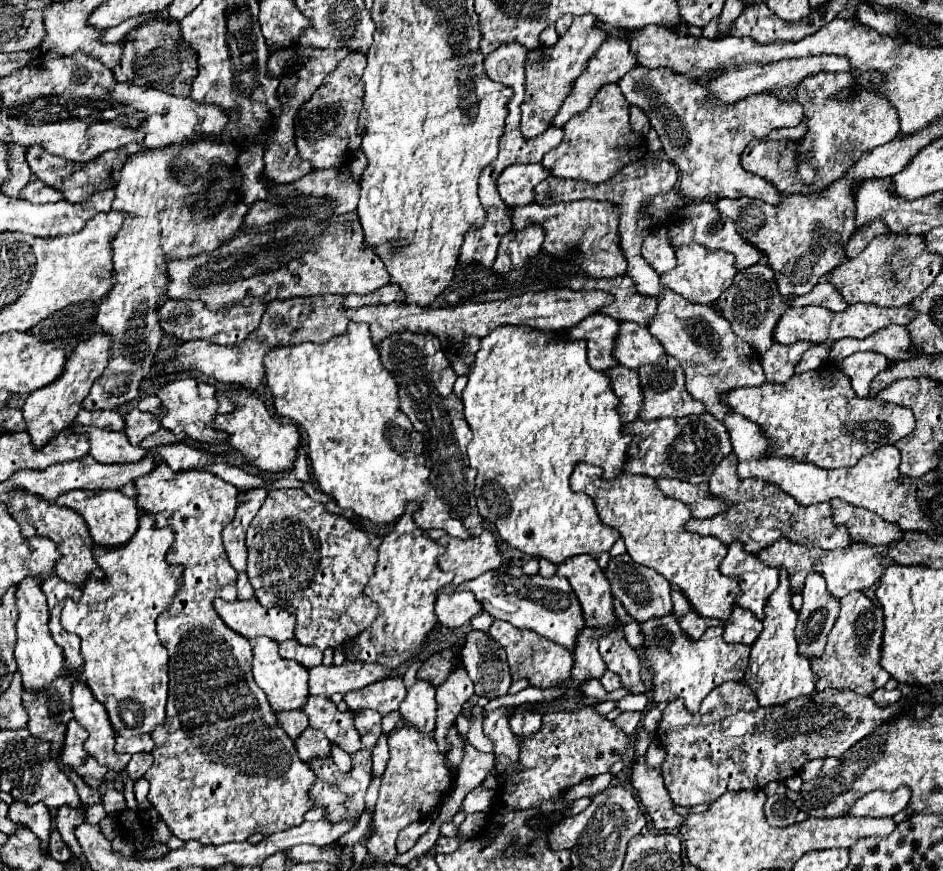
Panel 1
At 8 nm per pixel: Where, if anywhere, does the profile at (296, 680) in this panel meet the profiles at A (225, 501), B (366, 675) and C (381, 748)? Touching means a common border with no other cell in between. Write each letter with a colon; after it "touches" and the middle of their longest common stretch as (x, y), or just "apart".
A: touches (255, 679)
B: touches (307, 681)
C: apart

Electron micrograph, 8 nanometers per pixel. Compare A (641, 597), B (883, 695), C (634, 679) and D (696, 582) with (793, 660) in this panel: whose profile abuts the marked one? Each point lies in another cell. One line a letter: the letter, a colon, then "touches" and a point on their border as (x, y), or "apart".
A: apart
B: apart
C: apart
D: apart

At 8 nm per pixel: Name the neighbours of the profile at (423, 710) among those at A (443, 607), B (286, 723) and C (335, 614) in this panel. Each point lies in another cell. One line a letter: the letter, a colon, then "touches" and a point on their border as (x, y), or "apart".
A: apart
B: apart
C: apart

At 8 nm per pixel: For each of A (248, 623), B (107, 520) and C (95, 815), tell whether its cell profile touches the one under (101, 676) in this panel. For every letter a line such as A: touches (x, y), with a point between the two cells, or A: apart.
A: apart
B: touches (126, 540)
C: apart

